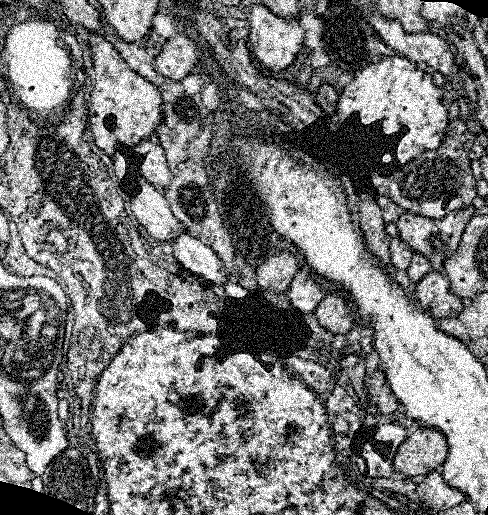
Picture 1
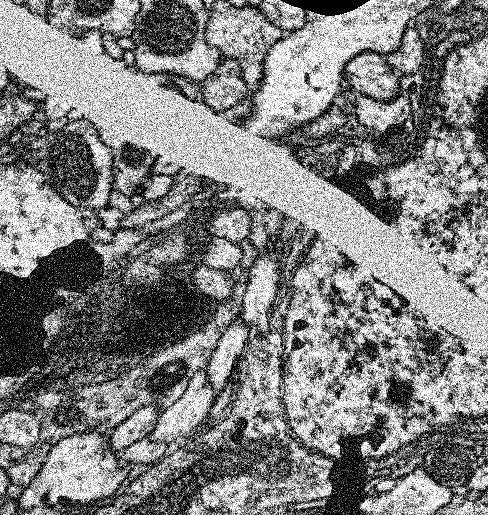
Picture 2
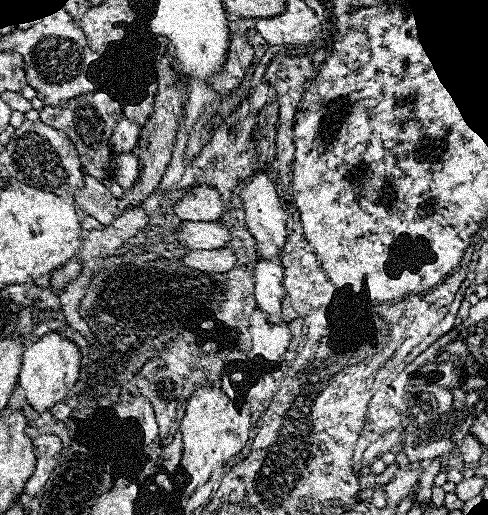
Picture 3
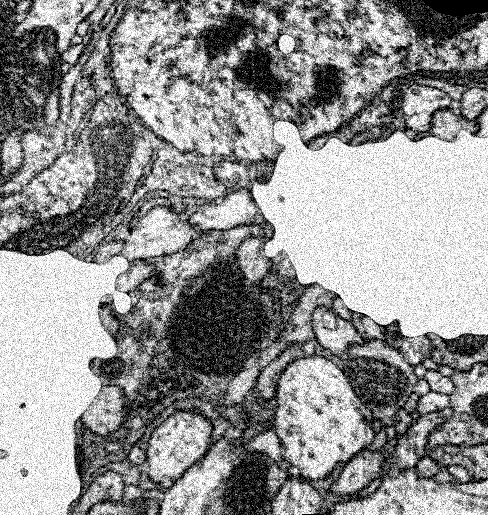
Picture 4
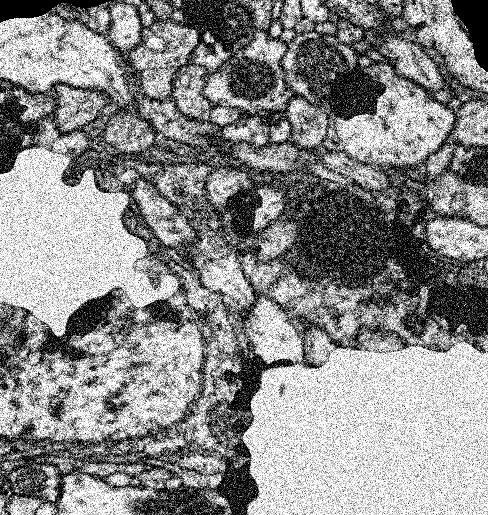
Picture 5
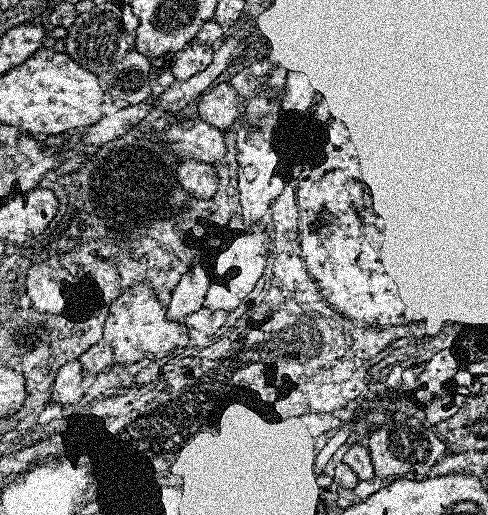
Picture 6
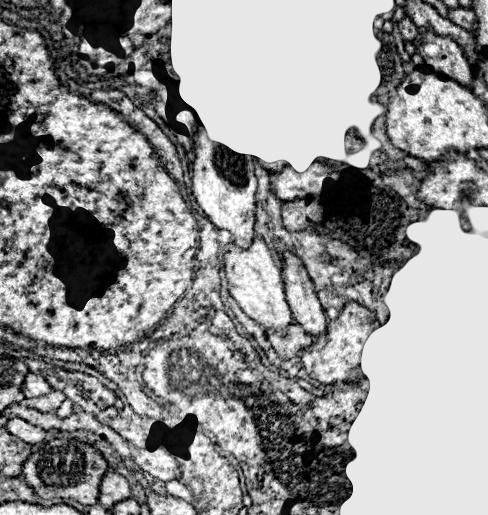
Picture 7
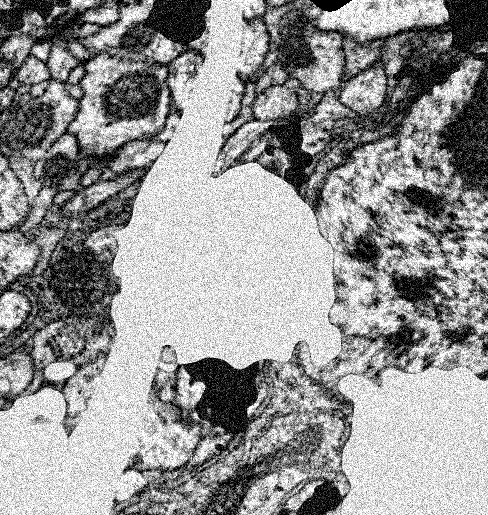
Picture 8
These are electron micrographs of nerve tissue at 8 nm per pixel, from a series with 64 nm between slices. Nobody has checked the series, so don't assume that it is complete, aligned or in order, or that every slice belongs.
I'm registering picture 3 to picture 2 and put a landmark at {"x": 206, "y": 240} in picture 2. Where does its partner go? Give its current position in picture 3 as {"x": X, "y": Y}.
{"x": 193, "y": 225}

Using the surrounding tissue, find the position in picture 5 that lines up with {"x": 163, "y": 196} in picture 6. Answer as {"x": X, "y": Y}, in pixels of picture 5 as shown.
{"x": 323, "y": 245}

